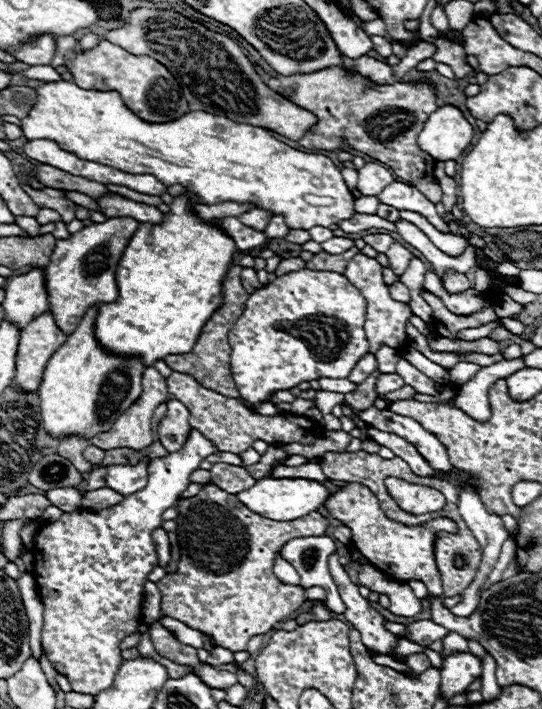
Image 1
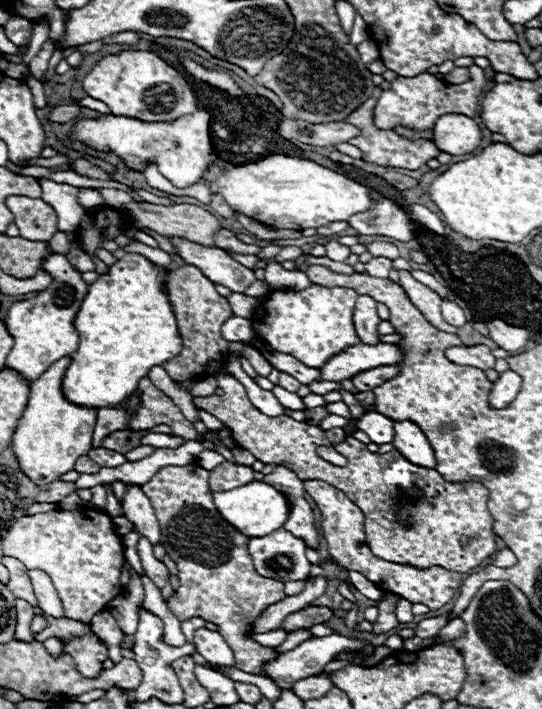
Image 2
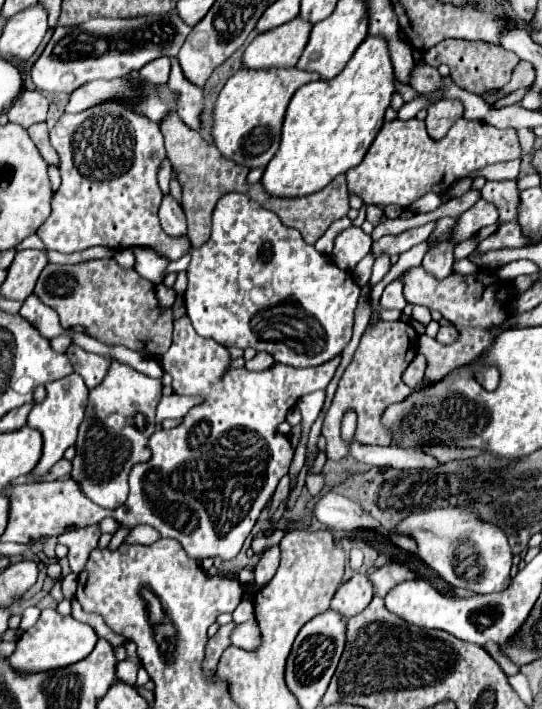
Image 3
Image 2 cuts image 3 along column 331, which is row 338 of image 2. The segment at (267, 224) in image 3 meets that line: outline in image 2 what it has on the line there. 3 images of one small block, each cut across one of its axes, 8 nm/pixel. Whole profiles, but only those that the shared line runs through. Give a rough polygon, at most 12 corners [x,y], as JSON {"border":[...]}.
{"border":[[350,288],[272,290],[252,314],[310,368],[360,344]]}

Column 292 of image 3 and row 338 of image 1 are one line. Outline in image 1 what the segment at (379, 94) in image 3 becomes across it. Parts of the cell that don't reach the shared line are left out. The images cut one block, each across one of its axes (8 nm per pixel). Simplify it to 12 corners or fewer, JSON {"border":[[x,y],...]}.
{"border":[[174,198],[98,306],[104,350],[192,352],[236,246]]}

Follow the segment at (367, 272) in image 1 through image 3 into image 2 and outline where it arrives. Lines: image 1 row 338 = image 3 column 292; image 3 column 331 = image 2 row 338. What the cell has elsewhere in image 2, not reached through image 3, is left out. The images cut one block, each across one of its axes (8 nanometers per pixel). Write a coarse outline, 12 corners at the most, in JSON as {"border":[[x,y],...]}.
{"border":[[360,296],[356,334],[364,344],[380,344],[376,300]]}

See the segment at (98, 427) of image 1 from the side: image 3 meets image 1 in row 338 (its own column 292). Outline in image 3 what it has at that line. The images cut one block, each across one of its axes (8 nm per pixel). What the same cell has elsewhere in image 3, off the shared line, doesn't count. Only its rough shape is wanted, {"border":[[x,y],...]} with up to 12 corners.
{"border":[[238,70],[214,108],[220,154],[266,166],[290,98],[318,78]]}

